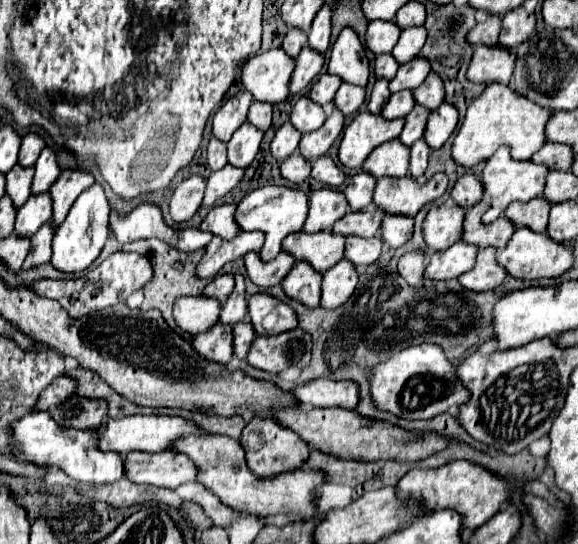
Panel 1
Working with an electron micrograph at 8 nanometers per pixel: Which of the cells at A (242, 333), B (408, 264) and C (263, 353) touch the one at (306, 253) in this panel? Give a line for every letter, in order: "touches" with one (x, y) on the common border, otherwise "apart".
A: apart
B: apart
C: apart

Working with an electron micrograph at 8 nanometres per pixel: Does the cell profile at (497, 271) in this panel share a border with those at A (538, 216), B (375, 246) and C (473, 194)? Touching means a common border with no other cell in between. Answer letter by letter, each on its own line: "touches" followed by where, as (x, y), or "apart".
A: apart
B: apart
C: apart

